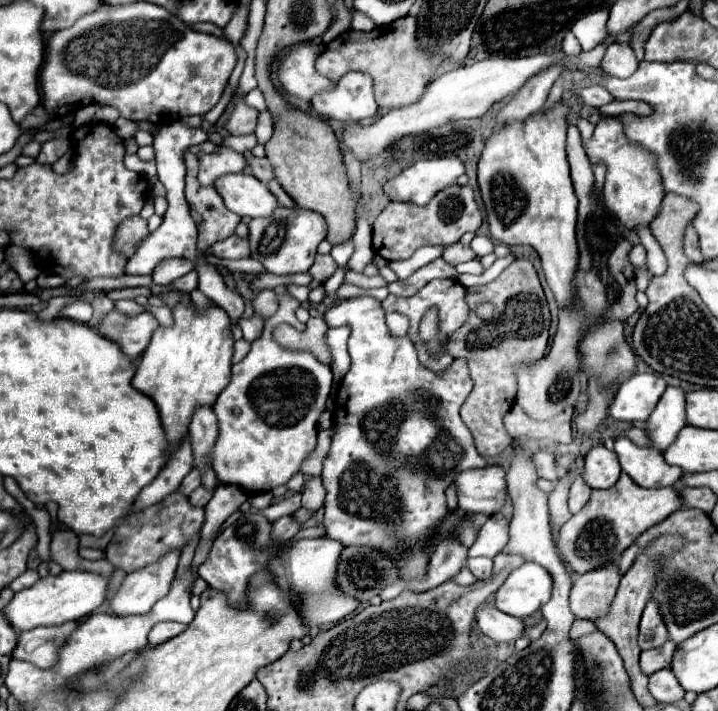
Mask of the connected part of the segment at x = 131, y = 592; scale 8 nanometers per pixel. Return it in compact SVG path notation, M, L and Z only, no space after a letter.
M167 555L167 559L159 559L159 563L153 563L143 571L127 573L119 591L111 597L109 609L115 615L149 613L151 607L169 593L177 561L179 555Z

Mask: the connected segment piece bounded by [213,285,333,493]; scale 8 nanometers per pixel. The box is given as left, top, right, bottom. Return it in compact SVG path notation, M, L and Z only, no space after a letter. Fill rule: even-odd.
M287 285L273 291L279 299L277 313L265 321L263 335L251 343L245 359L231 367L231 381L213 405L219 421L219 439L213 451L217 477L221 483L243 487L249 493L271 491L301 471L301 463L317 447L317 419L325 411L333 383L331 367L319 363L313 355L291 353L271 339L279 323L305 329L295 317L299 301L287 291ZM235 407L241 411L239 415L231 413Z

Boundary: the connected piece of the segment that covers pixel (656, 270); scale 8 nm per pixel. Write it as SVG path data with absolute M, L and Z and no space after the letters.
M647 225L637 227L637 233L641 237L641 245L647 249L647 267L653 275L663 275L667 271L667 259L661 249L661 245L653 239L651 231Z

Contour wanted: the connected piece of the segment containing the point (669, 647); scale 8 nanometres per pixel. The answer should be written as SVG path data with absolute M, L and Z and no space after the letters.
M667 641L663 647L659 649L651 649L651 651L643 651L641 653L641 671L645 675L651 675L663 667L669 667L671 665L671 659L673 659L673 653L675 653L675 643L673 641Z

